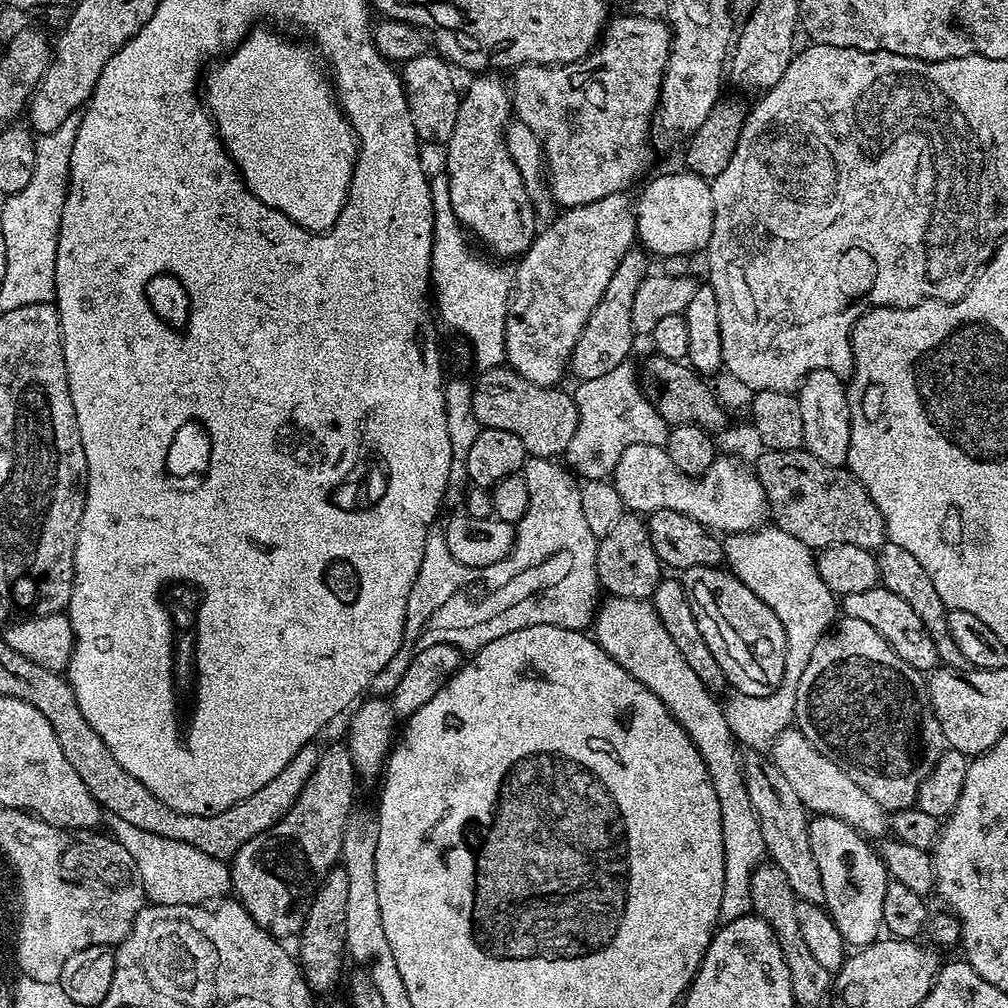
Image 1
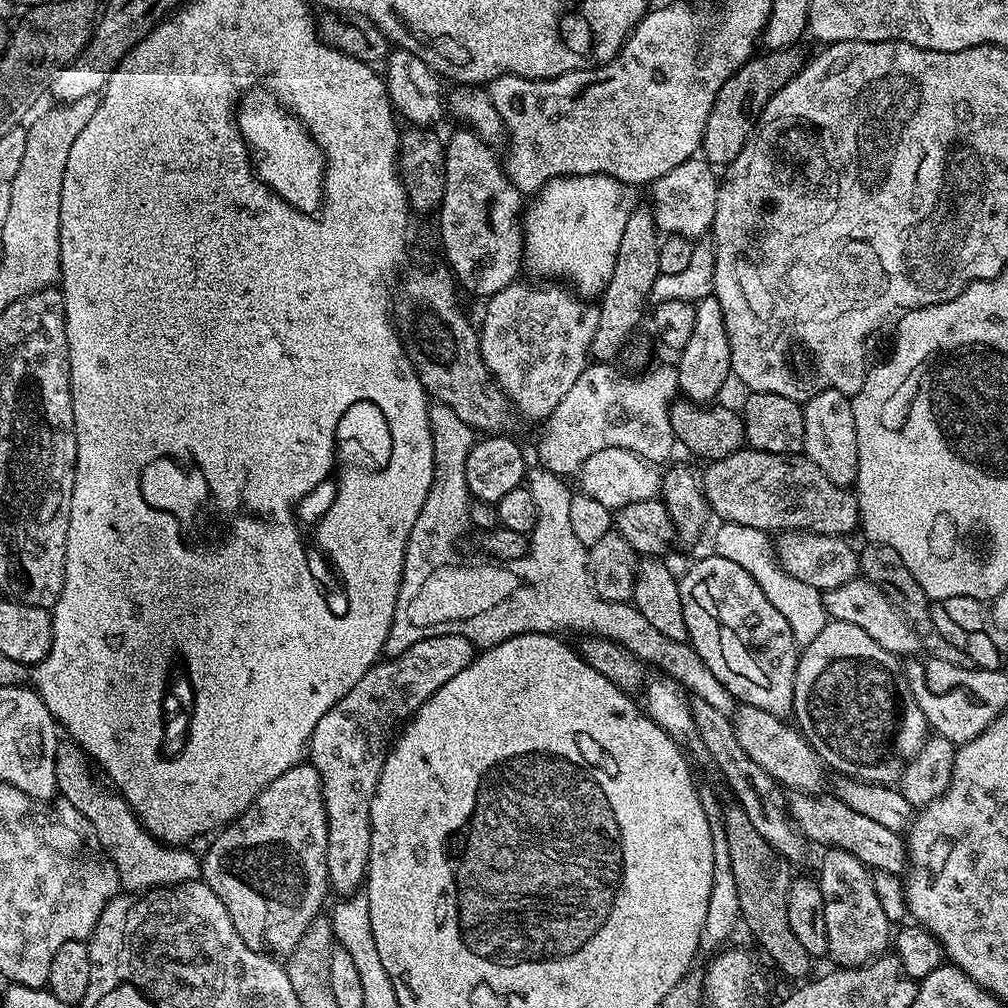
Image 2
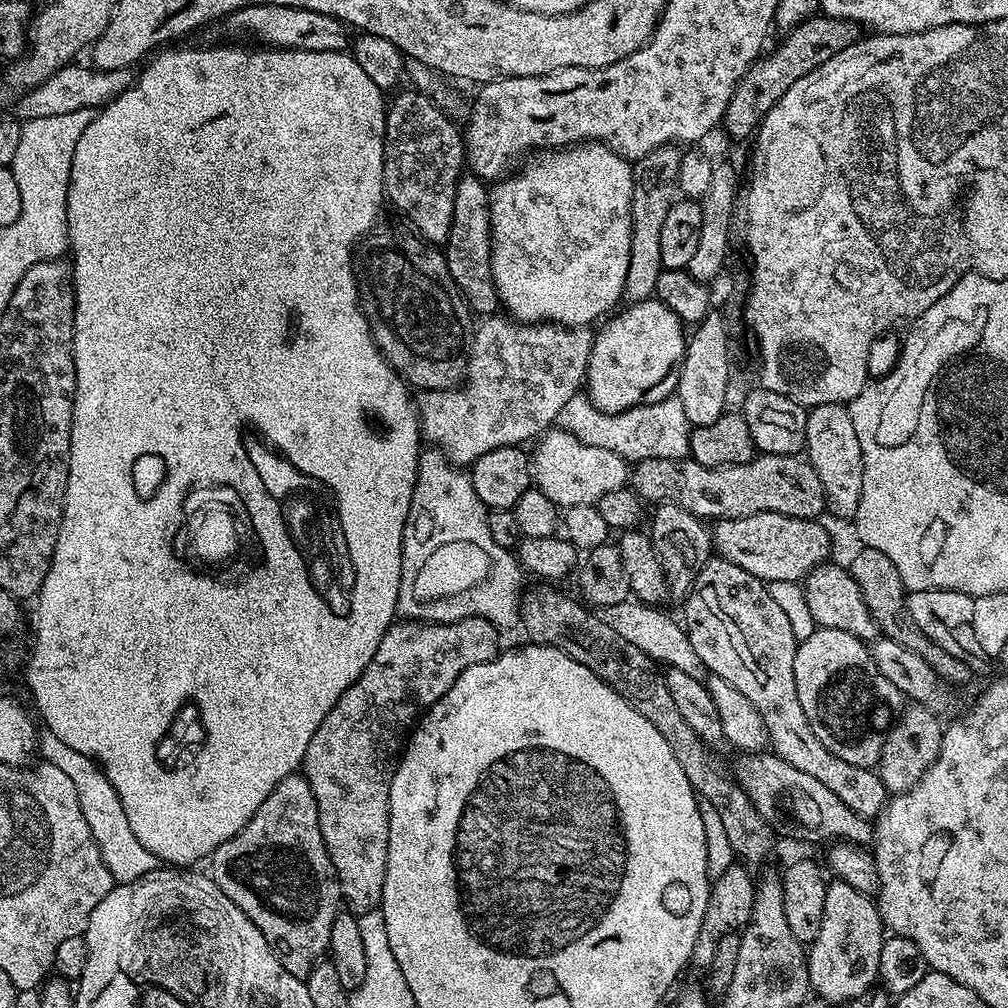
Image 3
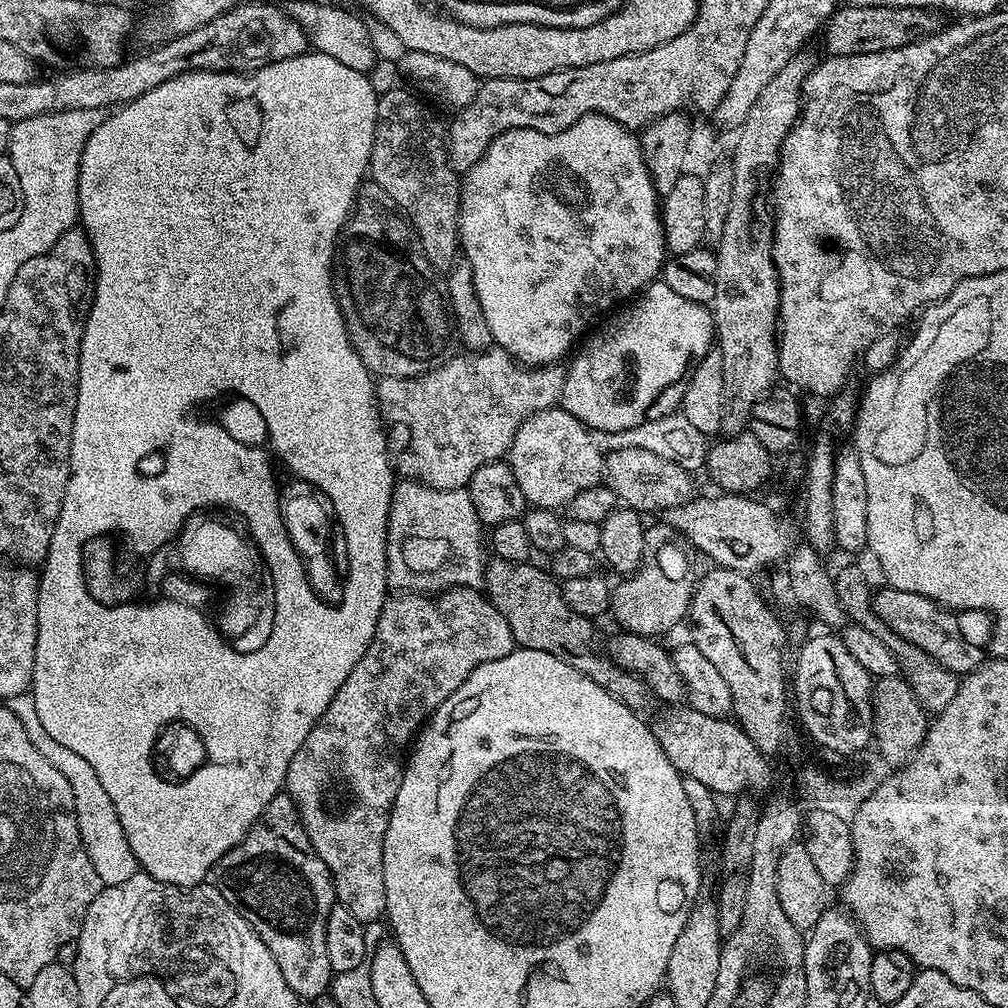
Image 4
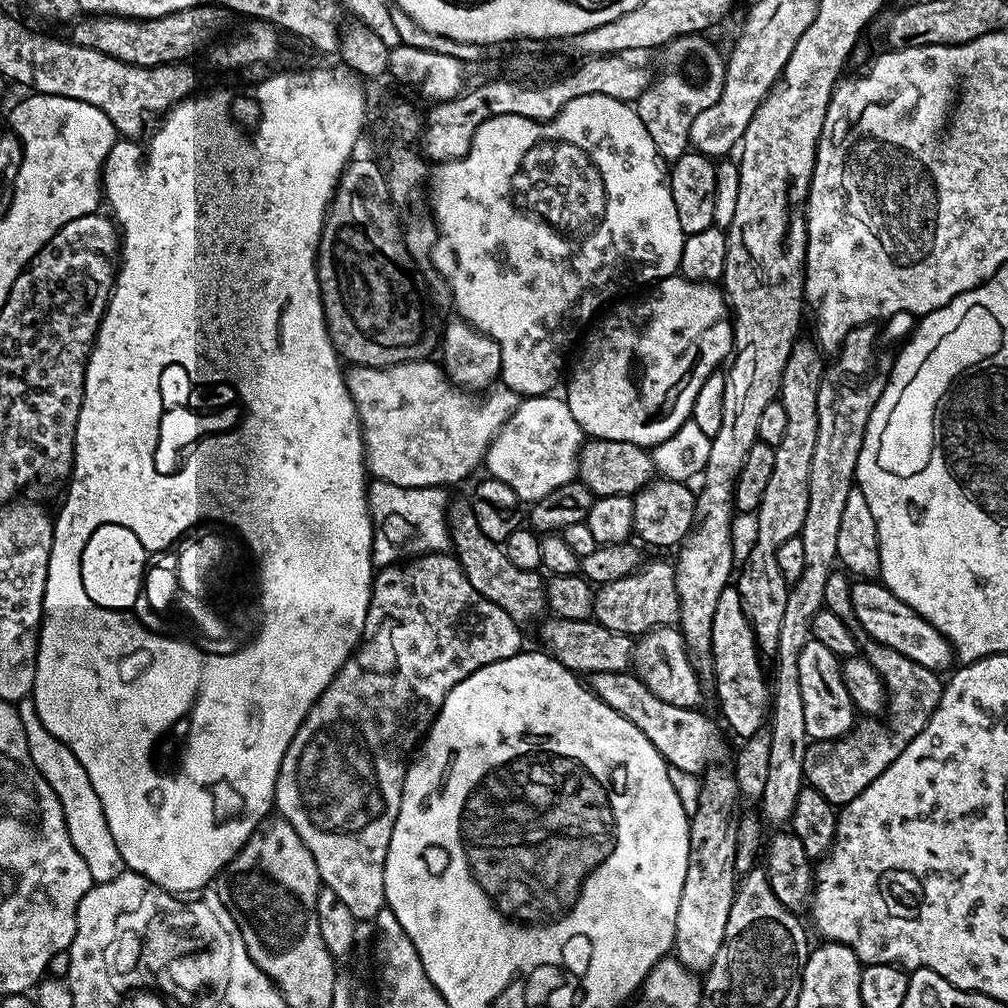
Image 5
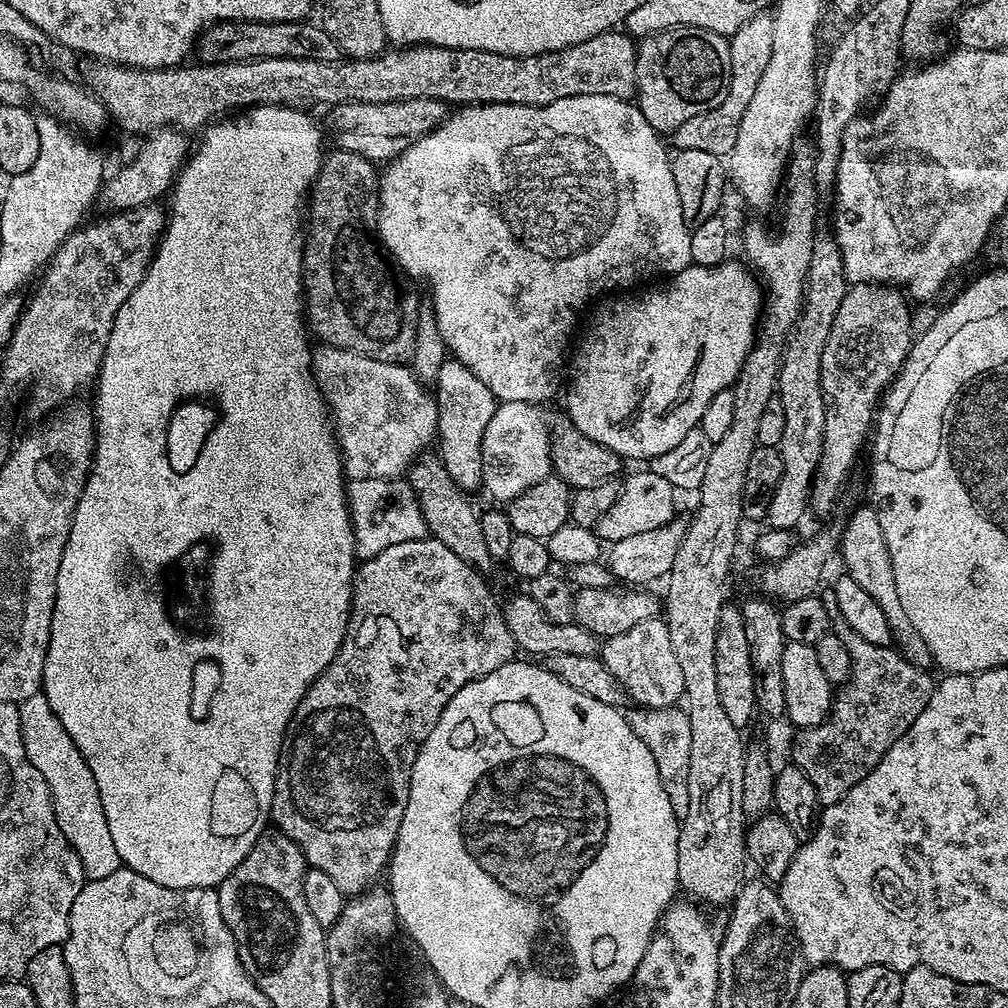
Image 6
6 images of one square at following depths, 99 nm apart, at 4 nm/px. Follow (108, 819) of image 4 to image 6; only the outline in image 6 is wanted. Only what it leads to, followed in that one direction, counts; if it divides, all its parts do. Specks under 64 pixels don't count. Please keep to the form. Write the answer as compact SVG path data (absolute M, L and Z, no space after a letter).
M43 691L21 700L18 707L26 758L30 758L34 770L38 770L42 778L46 778L46 786L52 795L54 814L58 818L58 826L62 826L62 834L66 834L74 854L78 854L88 880L107 878L122 865L118 858L118 849L114 846L114 838L110 834L110 826L106 826L106 810L102 810L98 782L94 782L94 774L90 774L86 758L78 750L78 746L74 746L74 738L66 734L66 726L58 722L58 714L50 710L50 702L46 702Z

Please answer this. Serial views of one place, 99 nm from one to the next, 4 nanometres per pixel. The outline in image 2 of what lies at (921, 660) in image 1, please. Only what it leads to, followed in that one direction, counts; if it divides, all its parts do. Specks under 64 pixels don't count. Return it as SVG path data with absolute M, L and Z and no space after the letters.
M857 578L843 583L842 586L834 586L834 590L824 593L824 609L829 620L850 622L850 626L859 626L891 656L912 658L921 651L920 639L914 626L906 622L906 618L896 609L892 599L878 586L874 586L874 582Z

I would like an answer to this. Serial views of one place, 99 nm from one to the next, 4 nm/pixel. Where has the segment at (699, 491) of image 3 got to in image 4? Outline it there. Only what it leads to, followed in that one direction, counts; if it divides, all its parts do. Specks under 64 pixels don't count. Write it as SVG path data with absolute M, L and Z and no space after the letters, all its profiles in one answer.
M623 446L610 451L604 457L603 483L614 490L617 501L623 507L632 508L635 512L649 514L660 512L684 504L693 499L692 492L693 473L682 466L670 462L666 458L658 458L650 450L642 450L631 446Z

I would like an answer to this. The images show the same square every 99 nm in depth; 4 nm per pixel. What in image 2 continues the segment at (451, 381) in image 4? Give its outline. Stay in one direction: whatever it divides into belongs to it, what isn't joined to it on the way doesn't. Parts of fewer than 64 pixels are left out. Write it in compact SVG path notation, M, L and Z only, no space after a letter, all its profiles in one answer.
M517 282L487 297L484 321L479 321L480 353L490 375L500 383L504 393L524 416L543 421L566 398L578 374L588 367L594 334L598 330L600 309L595 303L581 298L575 291L556 282L544 282L541 288Z

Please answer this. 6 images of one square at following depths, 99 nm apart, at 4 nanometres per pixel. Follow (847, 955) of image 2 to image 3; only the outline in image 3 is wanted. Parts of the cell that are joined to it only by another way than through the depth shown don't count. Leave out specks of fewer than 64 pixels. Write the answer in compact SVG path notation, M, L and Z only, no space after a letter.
M833 879L826 890L826 910L822 910L822 930L807 949L808 982L811 991L829 1005L842 1006L847 1000L865 995L877 983L878 957L886 935L880 910L873 897L854 890L846 882Z

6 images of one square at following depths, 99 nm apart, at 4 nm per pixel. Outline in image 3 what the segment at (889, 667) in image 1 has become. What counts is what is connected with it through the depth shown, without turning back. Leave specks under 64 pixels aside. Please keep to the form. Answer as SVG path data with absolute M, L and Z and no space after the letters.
M817 627L810 638L799 641L794 658L794 686L798 686L798 702L802 702L802 710L810 722L810 730L818 734L818 742L830 750L830 754L838 754L850 766L862 766L875 769L880 763L884 738L894 723L892 715L902 704L900 691L878 670L872 660L871 647L854 634L846 634L846 630L830 630Z

